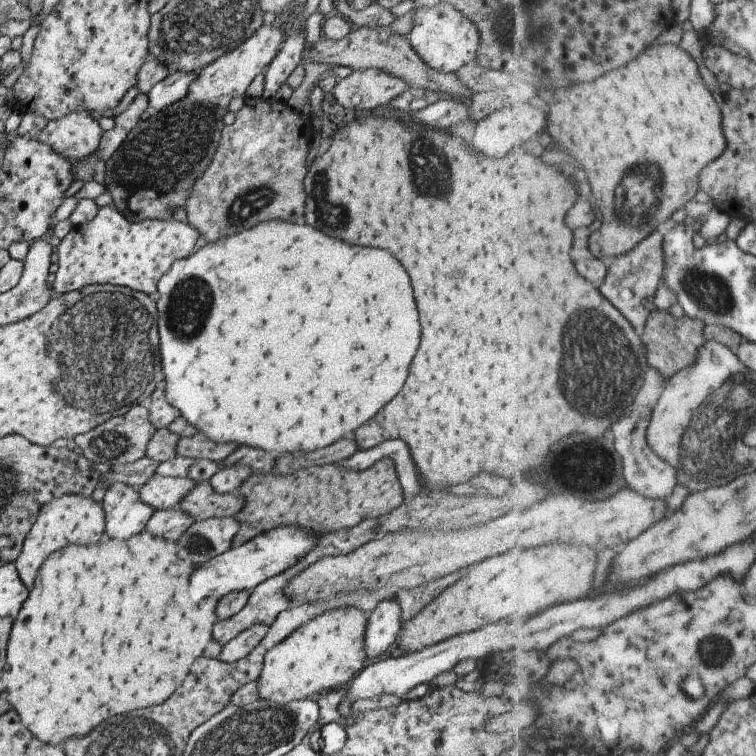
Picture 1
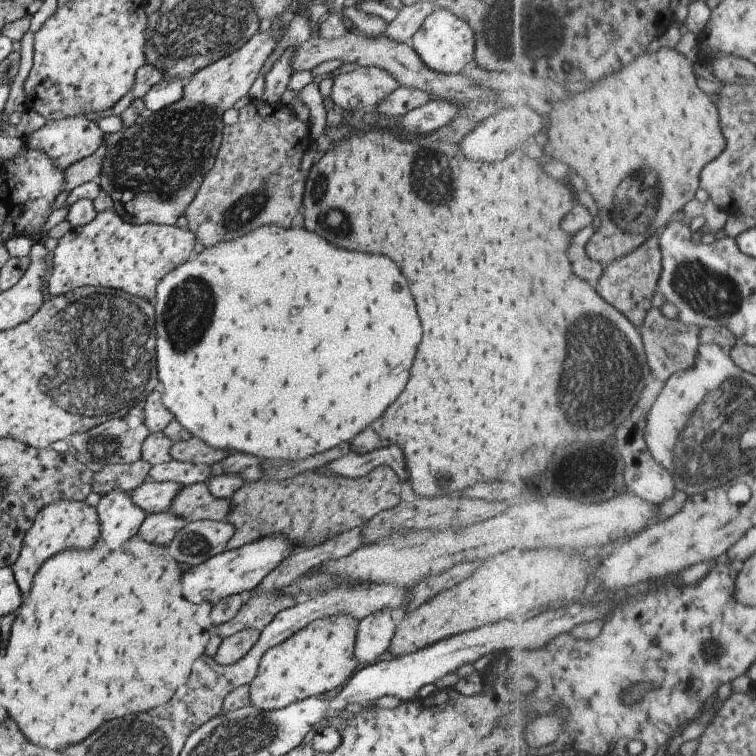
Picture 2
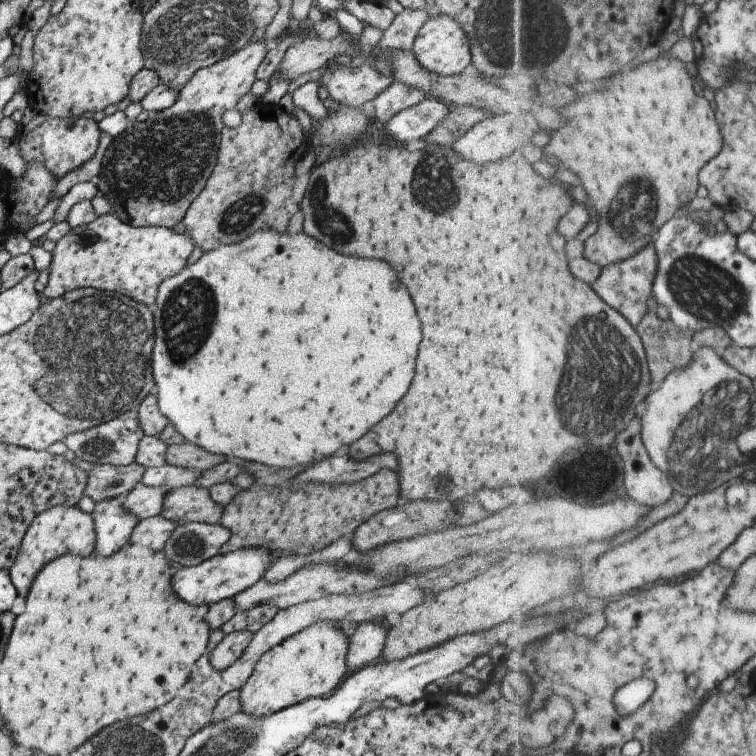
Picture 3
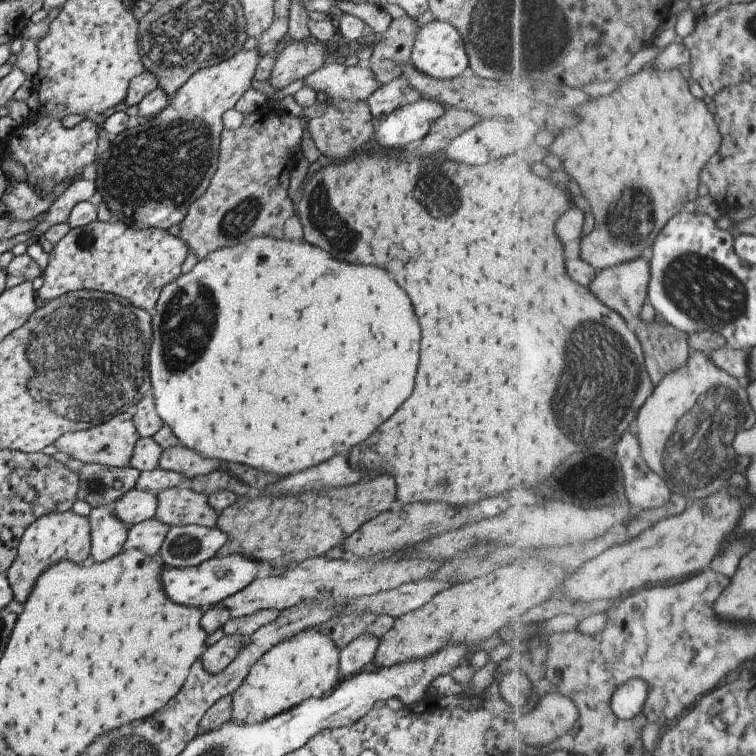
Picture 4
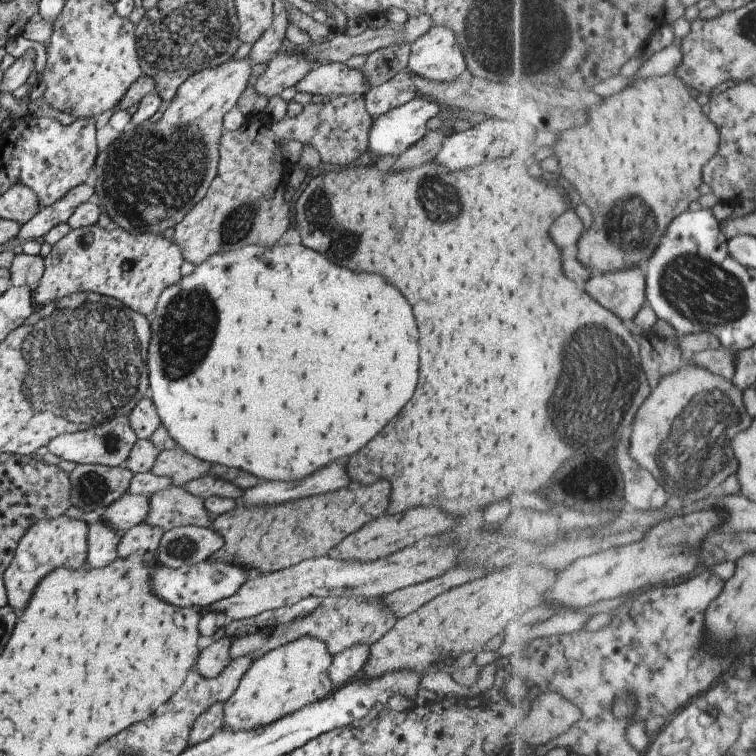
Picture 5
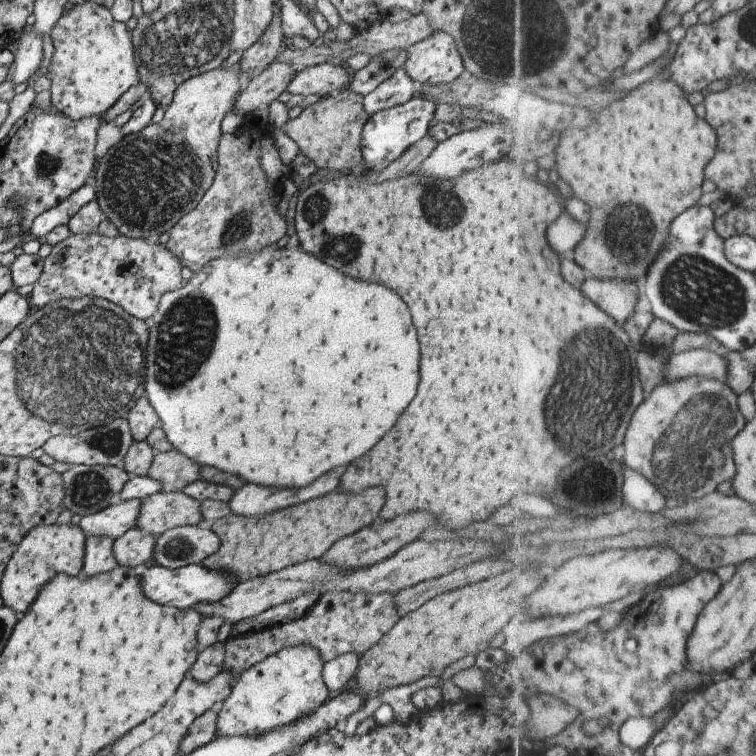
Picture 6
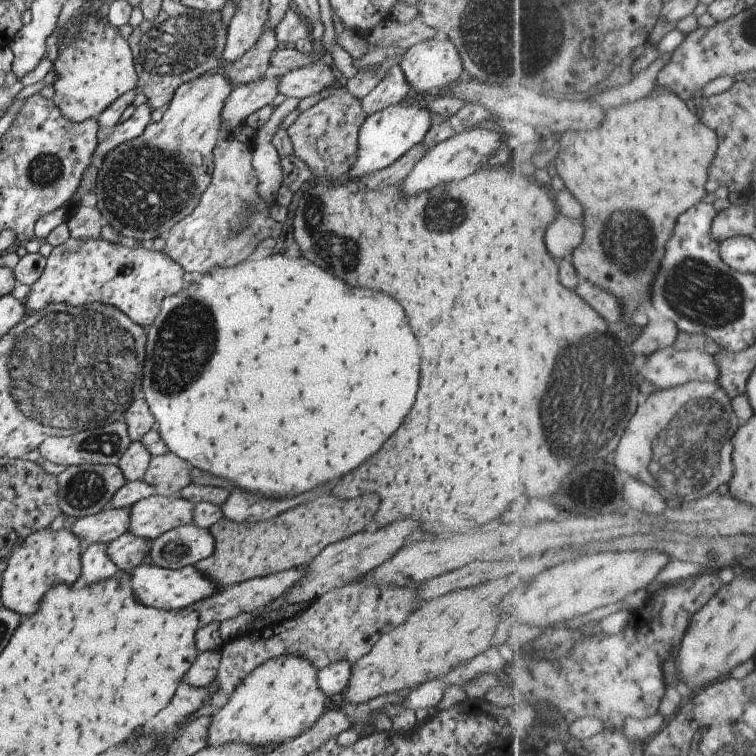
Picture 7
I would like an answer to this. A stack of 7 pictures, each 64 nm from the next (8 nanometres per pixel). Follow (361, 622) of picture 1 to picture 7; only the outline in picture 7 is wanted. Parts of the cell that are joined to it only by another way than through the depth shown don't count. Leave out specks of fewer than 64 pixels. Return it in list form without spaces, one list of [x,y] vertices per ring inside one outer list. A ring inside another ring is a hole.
[[[284,654],[262,662],[243,677],[219,712],[211,715],[207,746],[239,741],[242,745],[273,748],[309,730],[325,706],[326,696],[318,687],[317,673],[316,666],[298,654]]]

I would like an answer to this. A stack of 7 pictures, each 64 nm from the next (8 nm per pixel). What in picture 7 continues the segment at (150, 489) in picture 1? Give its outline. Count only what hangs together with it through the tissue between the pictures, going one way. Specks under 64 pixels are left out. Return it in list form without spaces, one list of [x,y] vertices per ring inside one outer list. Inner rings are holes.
[[[107,507],[98,513],[79,517],[70,529],[80,540],[81,552],[89,543],[108,543],[127,531],[130,508]]]

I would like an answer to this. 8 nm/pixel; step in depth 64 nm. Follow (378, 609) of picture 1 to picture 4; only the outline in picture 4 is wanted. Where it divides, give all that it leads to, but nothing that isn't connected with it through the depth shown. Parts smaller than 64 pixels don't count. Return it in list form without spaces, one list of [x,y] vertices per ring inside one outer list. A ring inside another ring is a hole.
[[[363,633],[347,643],[338,658],[339,681],[357,674],[363,666],[373,661],[379,641],[380,638],[374,634]]]

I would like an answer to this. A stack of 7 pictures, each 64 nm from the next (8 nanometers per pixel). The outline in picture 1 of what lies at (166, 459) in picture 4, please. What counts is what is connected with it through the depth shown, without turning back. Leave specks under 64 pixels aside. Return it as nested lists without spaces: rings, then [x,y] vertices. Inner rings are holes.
[[[197,431],[193,436],[179,438],[176,442],[176,454],[185,458],[209,459],[221,462],[237,447],[234,442],[218,445],[205,437],[202,432]]]

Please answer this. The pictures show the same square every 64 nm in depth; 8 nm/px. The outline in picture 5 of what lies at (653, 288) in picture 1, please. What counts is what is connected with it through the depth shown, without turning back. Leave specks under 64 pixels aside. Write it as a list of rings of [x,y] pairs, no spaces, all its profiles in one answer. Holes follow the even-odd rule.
[[[633,265],[613,273],[593,274],[587,282],[587,290],[597,302],[630,325],[645,304],[645,267]]]

